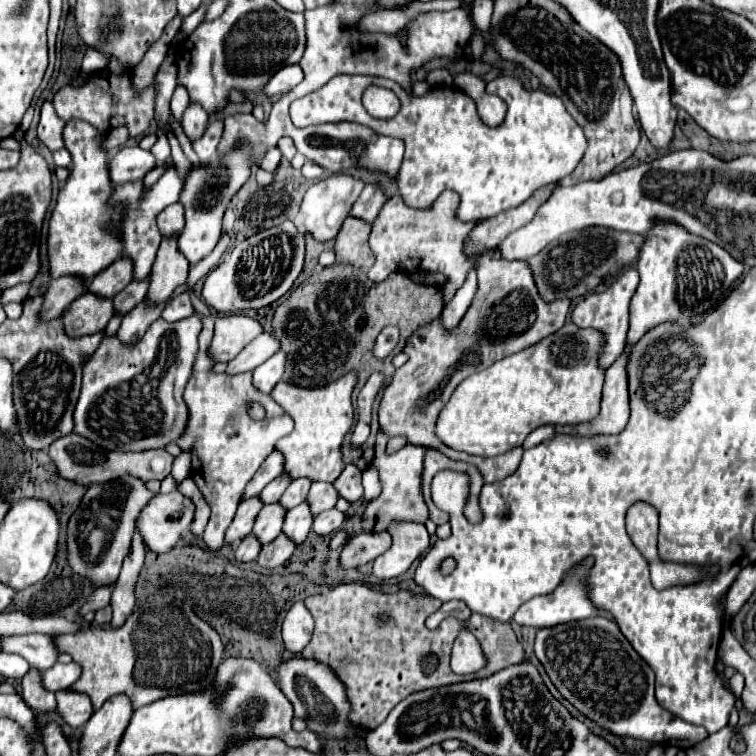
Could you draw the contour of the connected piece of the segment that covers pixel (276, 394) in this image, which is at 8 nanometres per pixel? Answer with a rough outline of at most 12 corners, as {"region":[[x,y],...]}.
{"region":[[357,375],[321,389],[277,383],[295,429],[277,441],[291,479],[333,483]]}

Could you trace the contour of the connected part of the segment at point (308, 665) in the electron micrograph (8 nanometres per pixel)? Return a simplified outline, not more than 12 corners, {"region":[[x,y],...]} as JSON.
{"region":[[293,657],[277,683],[315,733],[353,737],[345,685]]}

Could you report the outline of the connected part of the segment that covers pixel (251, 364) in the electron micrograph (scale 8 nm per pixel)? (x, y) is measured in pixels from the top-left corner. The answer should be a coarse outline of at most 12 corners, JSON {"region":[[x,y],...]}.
{"region":[[261,333],[235,359],[225,373],[253,371],[275,351],[279,341]]}

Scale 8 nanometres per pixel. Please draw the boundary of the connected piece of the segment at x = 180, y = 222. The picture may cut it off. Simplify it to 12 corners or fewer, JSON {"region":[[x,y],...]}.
{"region":[[181,203],[161,211],[157,225],[161,235],[181,233],[185,227]]}

